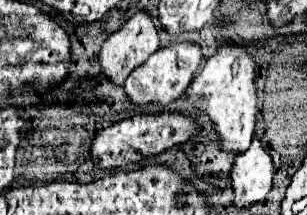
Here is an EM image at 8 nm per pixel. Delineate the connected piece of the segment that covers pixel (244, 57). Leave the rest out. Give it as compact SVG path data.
M221 44L217 54L205 62L205 68L193 78L185 90L187 100L191 100L197 112L209 116L215 130L215 140L221 144L221 150L239 154L251 146L257 114L257 94L255 94L255 68L253 58L247 54L245 46Z

